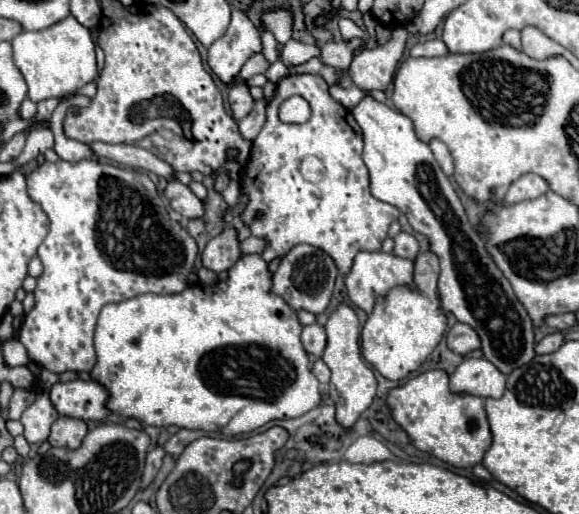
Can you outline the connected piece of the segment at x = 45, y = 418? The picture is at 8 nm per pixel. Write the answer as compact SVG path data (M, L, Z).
M42 369L40 376L39 393L37 399L23 411L21 423L25 427L25 439L29 443L43 443L49 437L49 429L53 425L53 421L59 417L51 399L49 399L49 391L52 385L59 381L59 375Z

